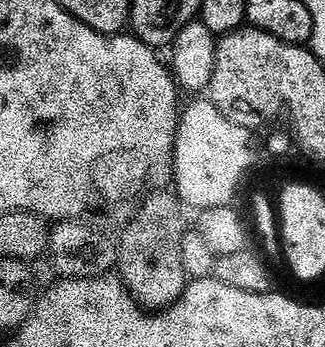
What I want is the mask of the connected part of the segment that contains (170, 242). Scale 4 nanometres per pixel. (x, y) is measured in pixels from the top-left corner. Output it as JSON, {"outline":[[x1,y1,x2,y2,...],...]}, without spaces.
{"outline":[[155,192,138,207,137,213,122,231,121,253,117,262,123,266,121,281,136,302,144,308,166,308,175,303,187,287,188,276,181,264,181,240,185,223,184,211,174,193]]}

